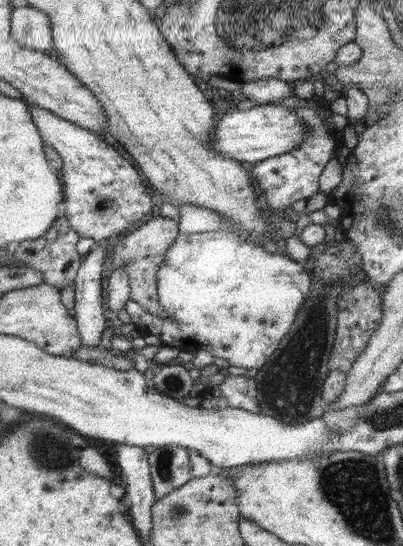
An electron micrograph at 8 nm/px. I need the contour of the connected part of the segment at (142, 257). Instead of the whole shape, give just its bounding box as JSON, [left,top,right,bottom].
[111,216,179,317]

